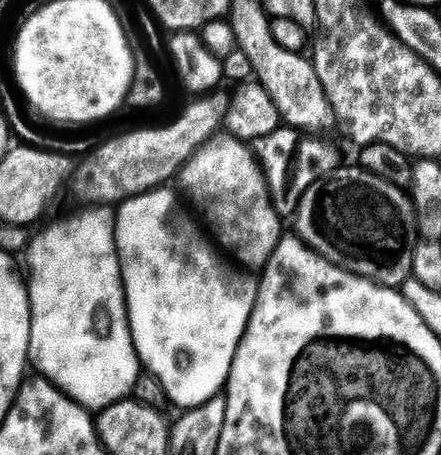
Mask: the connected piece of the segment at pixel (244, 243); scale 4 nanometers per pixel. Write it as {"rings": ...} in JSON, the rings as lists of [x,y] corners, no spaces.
{"rings":[[[224,137],[210,138],[184,164],[177,175],[178,193],[183,193],[188,204],[203,217],[206,233],[224,255],[232,254],[236,263],[243,258],[263,258],[267,262],[282,233],[271,187],[255,150],[246,141]]]}

